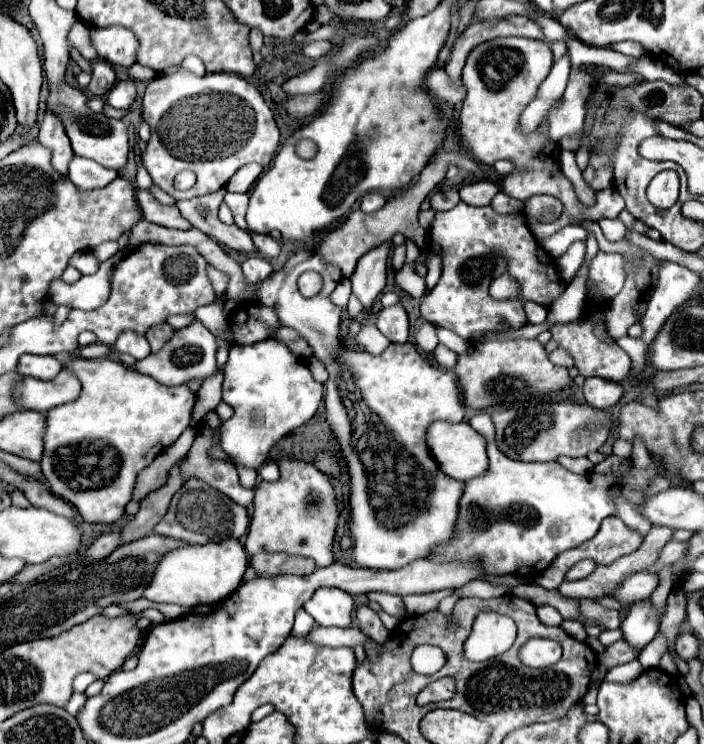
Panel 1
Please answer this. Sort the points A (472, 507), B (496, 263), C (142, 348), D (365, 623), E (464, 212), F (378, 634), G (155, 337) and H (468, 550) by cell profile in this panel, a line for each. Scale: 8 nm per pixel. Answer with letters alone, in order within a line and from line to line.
A H
B E
C
D F
G

